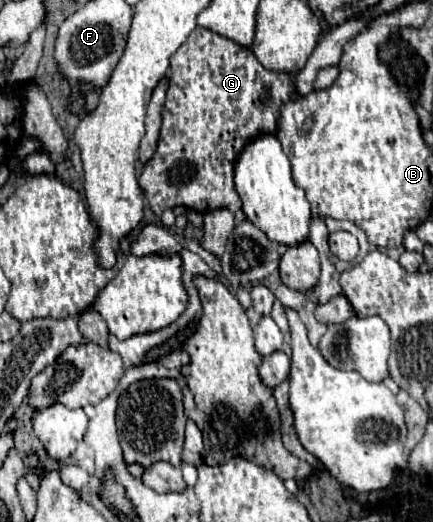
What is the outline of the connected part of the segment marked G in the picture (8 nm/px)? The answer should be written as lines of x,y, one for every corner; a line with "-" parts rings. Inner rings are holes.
196,27
186,39
186,43
170,57
170,69
172,69
172,77
162,111
160,141
156,153
144,165
144,171
138,179
140,189
150,209
158,217
166,209
174,209
174,207
186,207
198,213
208,213
214,209
228,207
232,213
236,213
240,211
242,203
232,183
234,161
240,155
242,147
252,137
260,133
276,131
280,105
284,103
286,97
290,99
296,97
292,89
292,77
288,73
266,71
262,63
254,57
252,49
242,49
234,41
204,27

